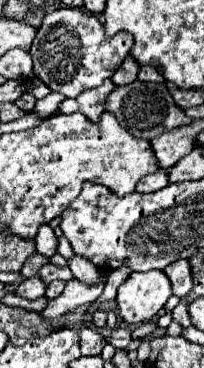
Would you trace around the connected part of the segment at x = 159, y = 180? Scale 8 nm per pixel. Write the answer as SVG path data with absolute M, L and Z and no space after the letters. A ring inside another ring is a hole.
M160 169L152 175L146 175L138 185L136 185L136 191L138 193L154 193L154 191L160 191L168 185L168 171L166 169Z

